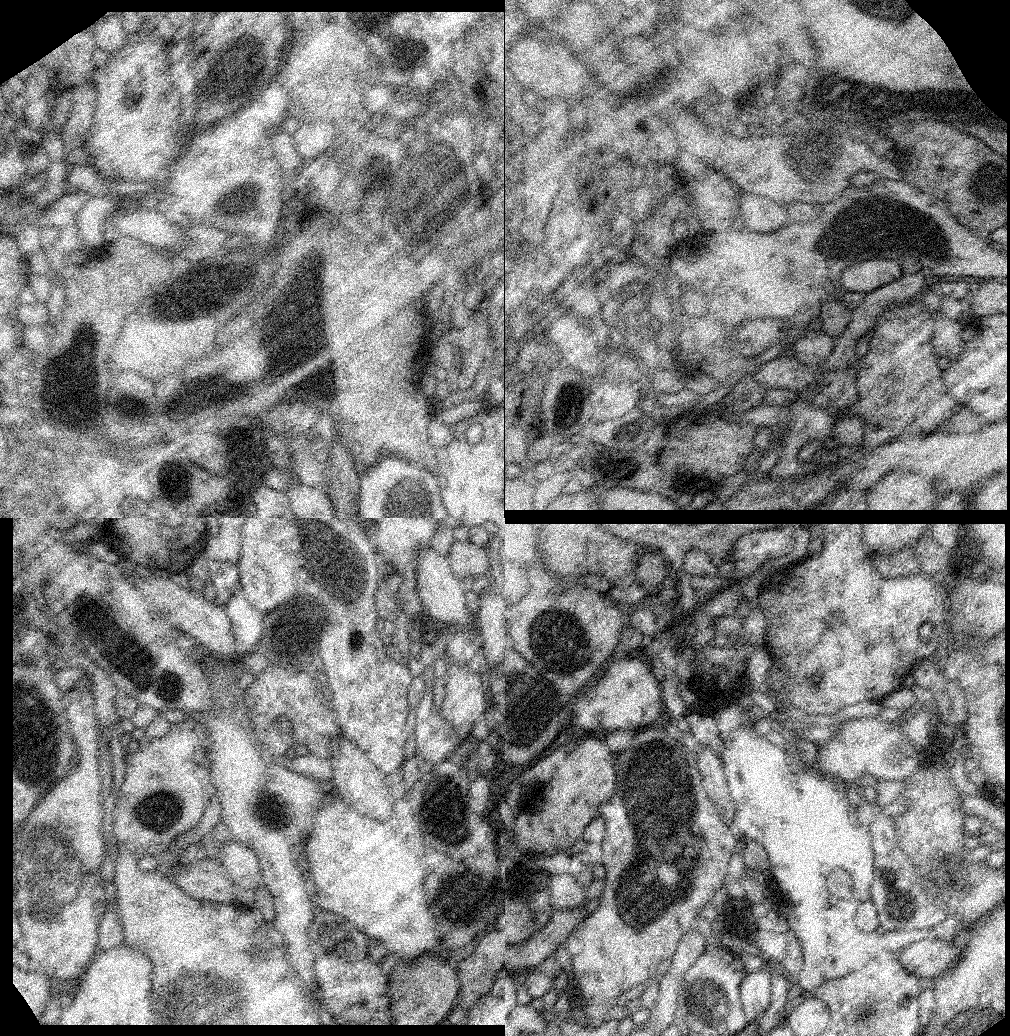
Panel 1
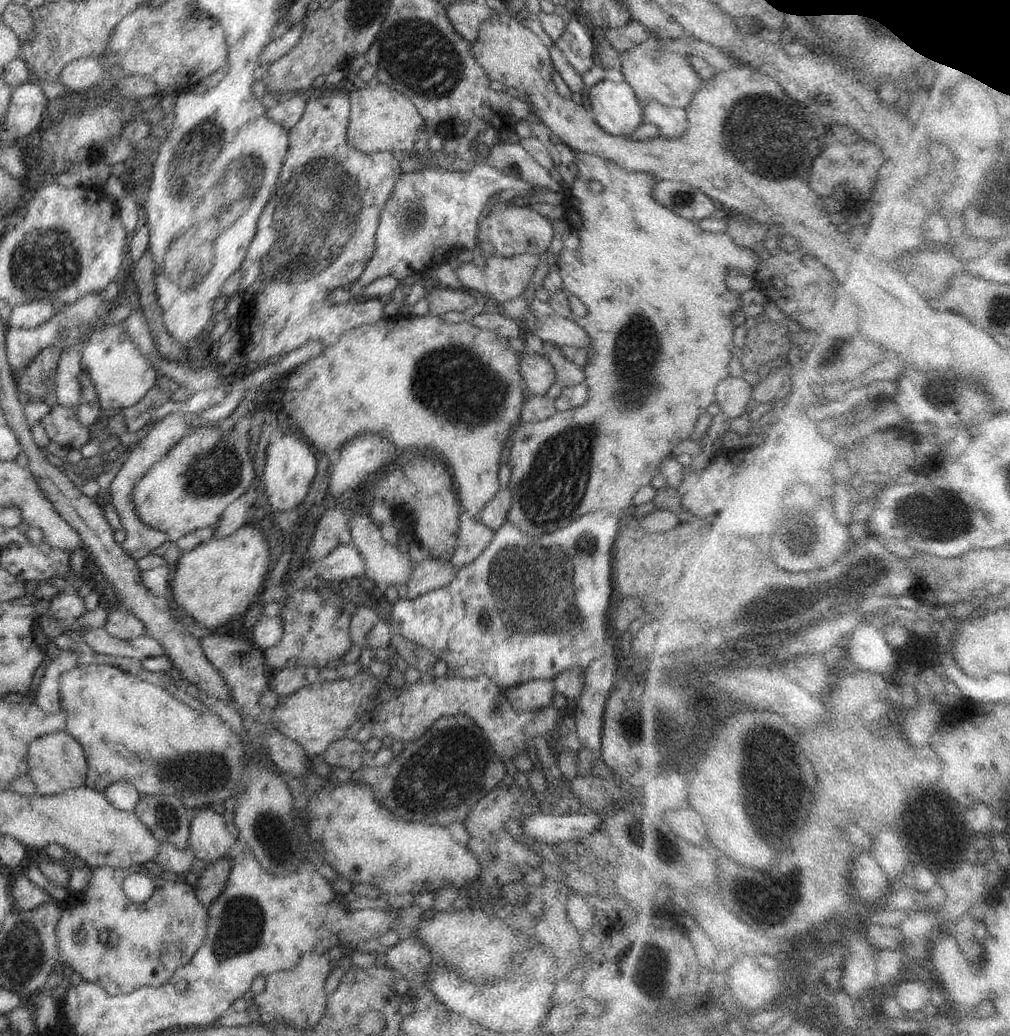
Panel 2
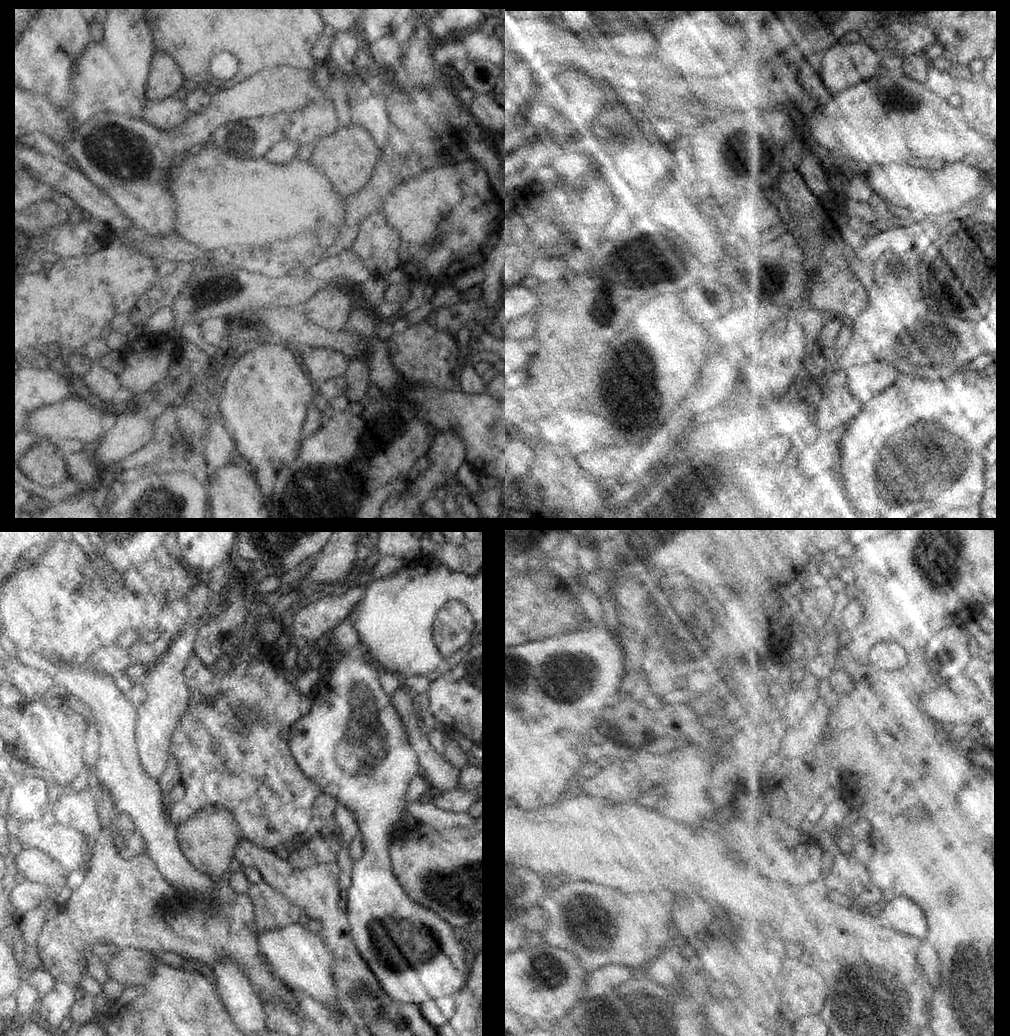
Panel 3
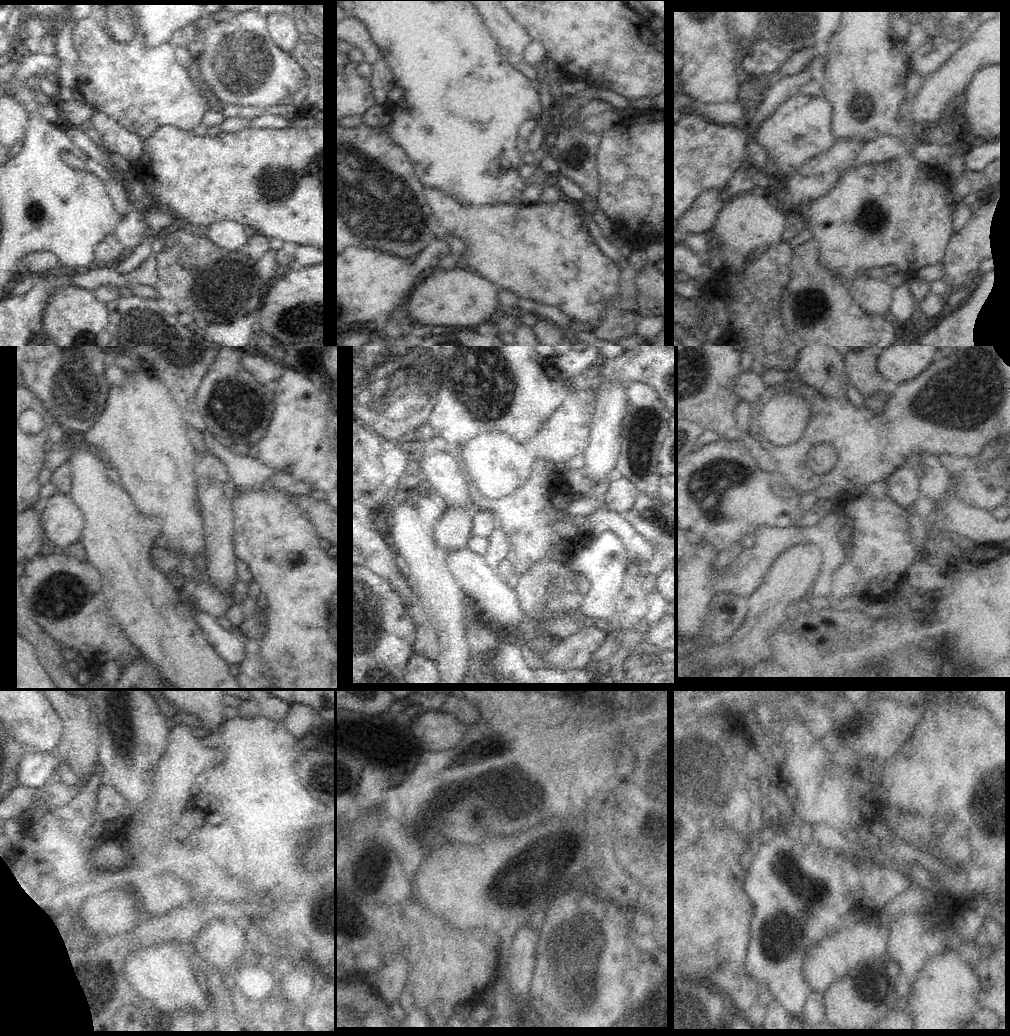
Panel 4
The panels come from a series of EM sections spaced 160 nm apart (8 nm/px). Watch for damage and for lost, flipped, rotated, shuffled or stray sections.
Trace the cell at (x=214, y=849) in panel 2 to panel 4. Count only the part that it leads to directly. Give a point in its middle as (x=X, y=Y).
(x=62, y=520)

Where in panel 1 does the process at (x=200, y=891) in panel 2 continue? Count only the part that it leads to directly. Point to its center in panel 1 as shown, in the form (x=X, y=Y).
(x=205, y=881)

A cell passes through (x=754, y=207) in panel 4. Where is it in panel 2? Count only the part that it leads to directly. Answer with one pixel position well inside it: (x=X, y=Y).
(x=382, y=117)

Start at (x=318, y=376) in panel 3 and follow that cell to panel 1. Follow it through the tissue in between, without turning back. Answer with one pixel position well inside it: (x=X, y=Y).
(x=566, y=892)

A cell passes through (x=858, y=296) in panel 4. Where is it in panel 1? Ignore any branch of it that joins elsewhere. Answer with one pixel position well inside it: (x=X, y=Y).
(x=948, y=343)

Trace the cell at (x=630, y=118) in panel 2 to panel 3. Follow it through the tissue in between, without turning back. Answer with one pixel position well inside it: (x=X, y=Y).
(x=0, y=968)

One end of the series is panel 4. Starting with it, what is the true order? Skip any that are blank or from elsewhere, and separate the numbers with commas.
4, 1, 3, 2

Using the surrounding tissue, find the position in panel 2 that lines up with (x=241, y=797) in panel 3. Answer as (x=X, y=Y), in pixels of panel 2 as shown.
(x=347, y=143)

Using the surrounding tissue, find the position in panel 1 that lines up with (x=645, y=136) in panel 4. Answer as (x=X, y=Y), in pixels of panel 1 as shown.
(x=878, y=668)

